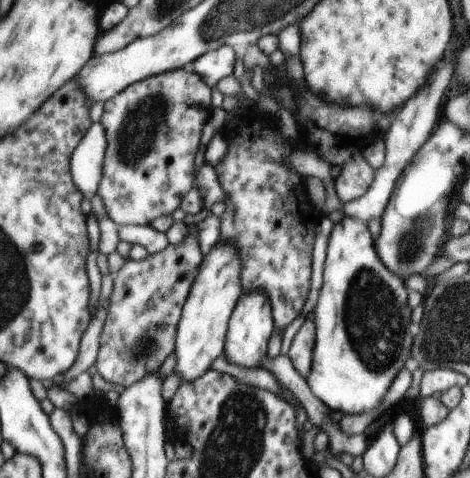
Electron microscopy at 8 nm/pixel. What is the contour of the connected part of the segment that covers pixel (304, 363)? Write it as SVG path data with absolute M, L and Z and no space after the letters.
M305 320L293 336L287 357L291 360L294 370L306 380L313 368L313 350L316 344L314 331L316 325L312 320Z

